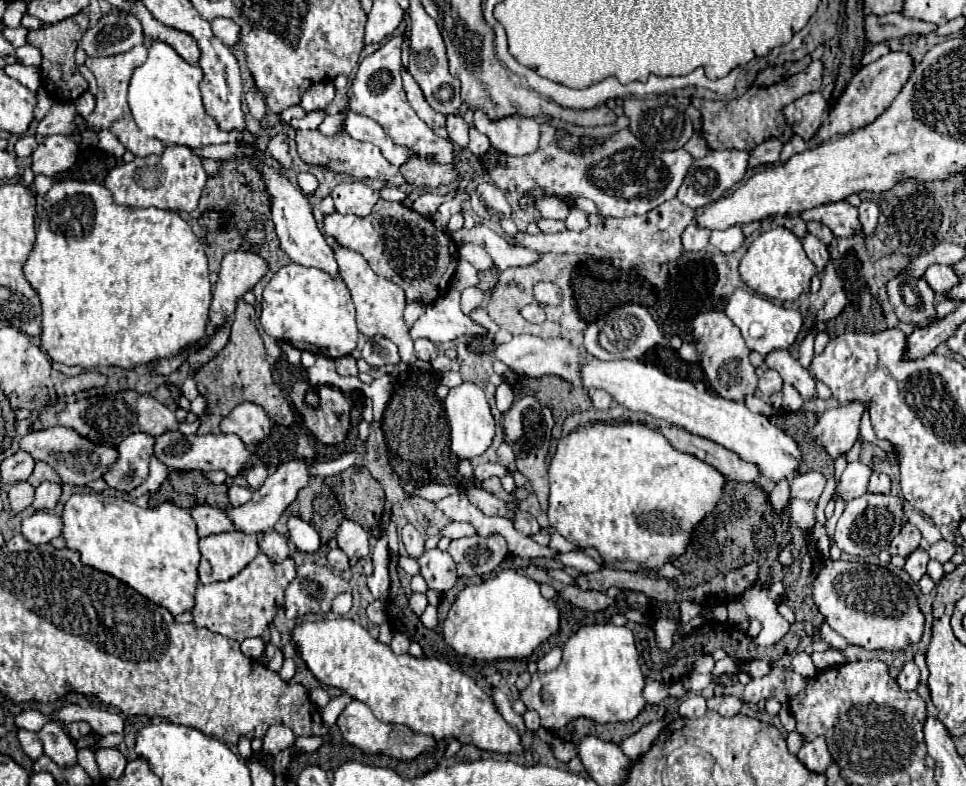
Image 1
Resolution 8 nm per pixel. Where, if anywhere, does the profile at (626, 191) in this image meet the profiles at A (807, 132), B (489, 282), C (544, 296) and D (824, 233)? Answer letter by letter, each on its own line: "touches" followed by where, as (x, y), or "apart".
A: apart
B: apart
C: apart
D: apart

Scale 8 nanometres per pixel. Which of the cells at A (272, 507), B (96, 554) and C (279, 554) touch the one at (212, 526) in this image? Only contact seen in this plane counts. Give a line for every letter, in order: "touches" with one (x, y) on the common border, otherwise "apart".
A: touches (229, 519)
B: touches (195, 523)
C: apart

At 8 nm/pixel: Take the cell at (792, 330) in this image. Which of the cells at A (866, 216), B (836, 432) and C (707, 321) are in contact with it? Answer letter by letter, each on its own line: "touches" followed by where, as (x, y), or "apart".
A: apart
B: apart
C: touches (736, 327)

